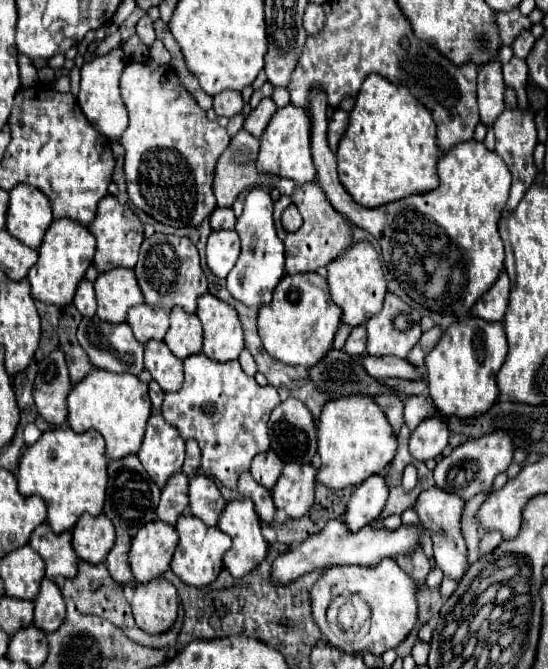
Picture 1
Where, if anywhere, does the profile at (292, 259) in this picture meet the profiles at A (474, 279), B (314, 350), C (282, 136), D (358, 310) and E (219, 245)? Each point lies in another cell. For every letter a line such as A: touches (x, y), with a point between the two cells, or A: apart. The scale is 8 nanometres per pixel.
A: touches (329, 202)
B: touches (300, 272)
C: touches (305, 183)
D: touches (340, 253)
E: apart

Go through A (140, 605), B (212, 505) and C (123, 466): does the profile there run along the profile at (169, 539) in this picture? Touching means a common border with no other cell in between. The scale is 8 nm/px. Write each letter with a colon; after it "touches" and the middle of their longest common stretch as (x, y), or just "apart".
A: touches (150, 580)
B: apart
C: touches (129, 549)

